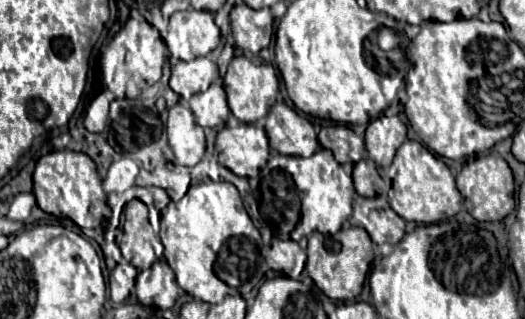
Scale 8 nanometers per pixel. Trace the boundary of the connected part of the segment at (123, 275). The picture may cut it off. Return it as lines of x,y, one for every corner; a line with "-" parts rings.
122,261
114,267
114,271
110,273
108,285
110,285
110,299
114,303
122,303
126,301
126,297
130,295
130,291
134,289
134,281
136,281
136,267
132,267
128,261

